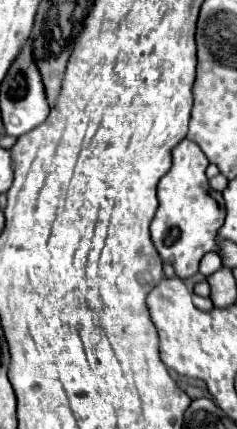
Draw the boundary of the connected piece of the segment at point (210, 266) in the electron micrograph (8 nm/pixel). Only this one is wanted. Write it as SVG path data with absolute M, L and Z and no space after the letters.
M205 253L203 259L201 259L201 267L199 267L199 271L207 277L207 275L215 273L219 267L221 267L221 257L219 257L217 253Z

